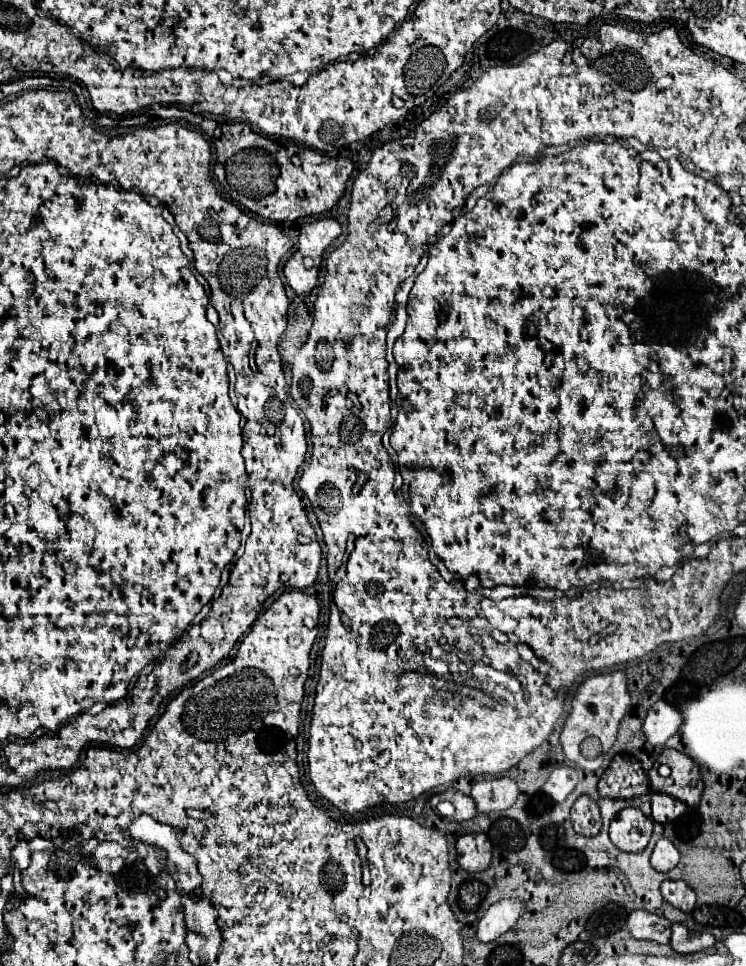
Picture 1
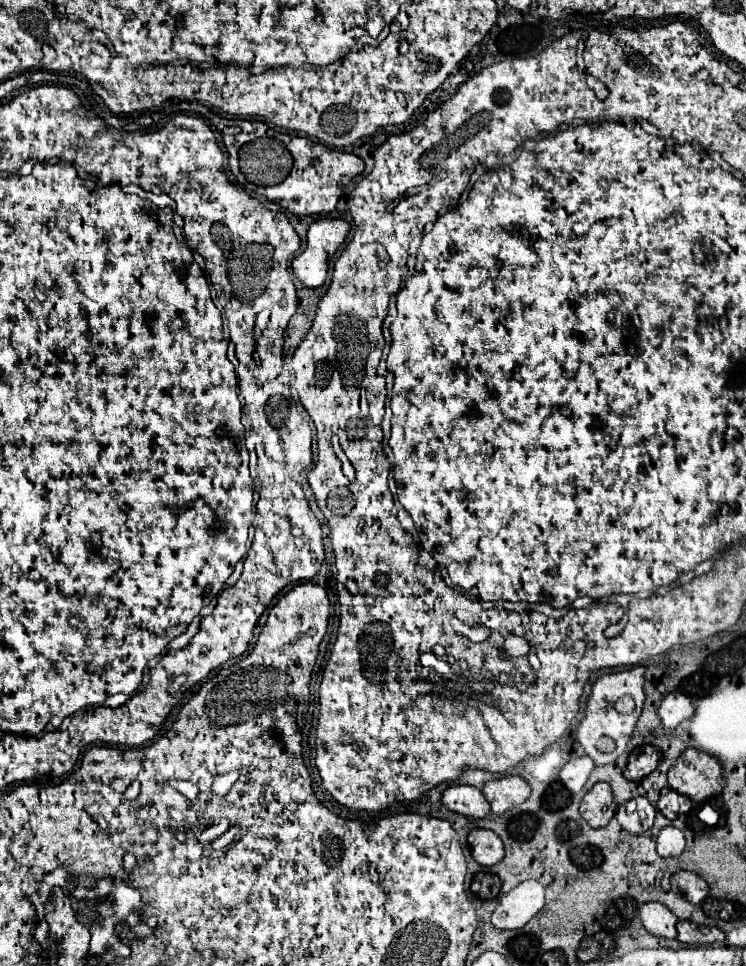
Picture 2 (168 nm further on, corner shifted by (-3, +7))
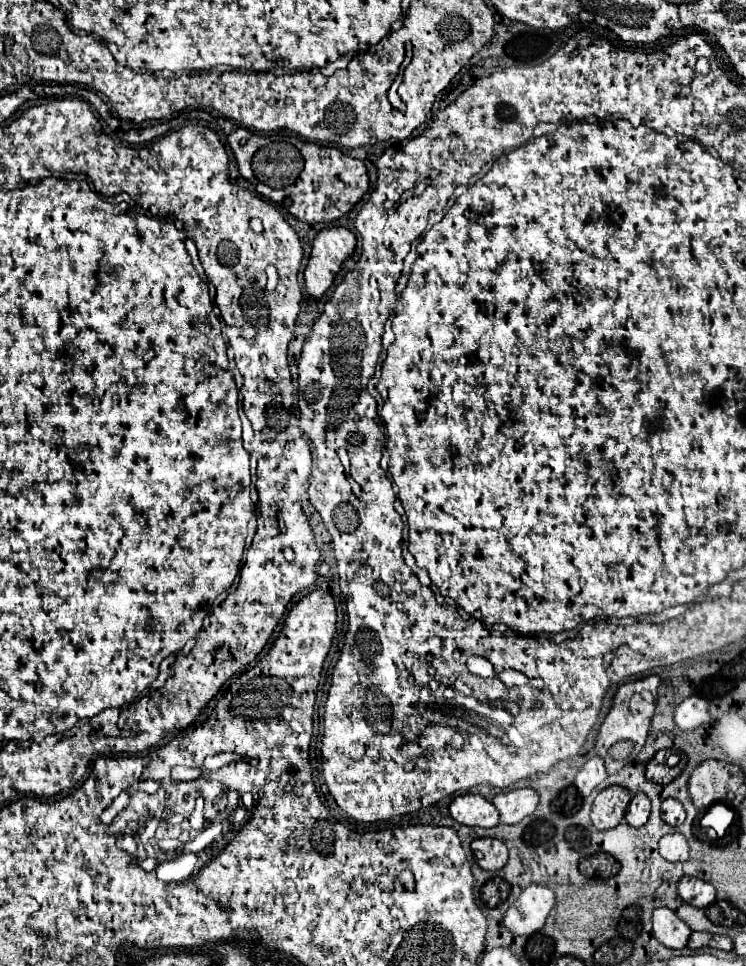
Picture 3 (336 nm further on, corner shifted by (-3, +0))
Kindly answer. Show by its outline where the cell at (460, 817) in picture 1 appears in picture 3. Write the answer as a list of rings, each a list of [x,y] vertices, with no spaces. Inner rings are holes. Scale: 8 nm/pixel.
[[[480,794],[458,796],[450,804],[450,816],[464,826],[492,828],[498,824],[498,810]]]

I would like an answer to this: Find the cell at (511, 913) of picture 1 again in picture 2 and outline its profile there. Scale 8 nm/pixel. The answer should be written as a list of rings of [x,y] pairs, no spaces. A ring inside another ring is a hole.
[[[522,881],[518,887],[514,887],[510,893],[500,895],[498,907],[492,913],[492,925],[496,929],[520,929],[524,927],[540,909],[544,907],[544,887],[538,881]]]

